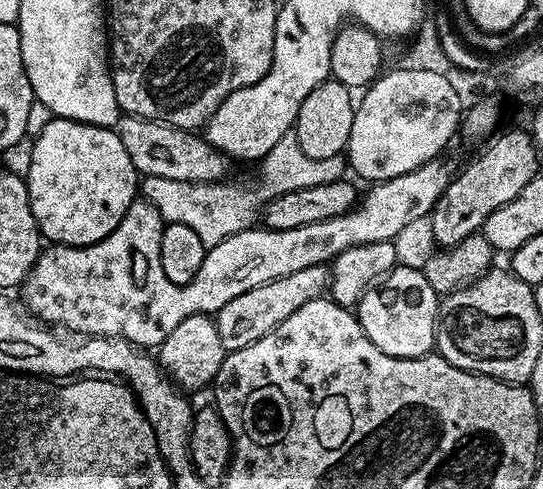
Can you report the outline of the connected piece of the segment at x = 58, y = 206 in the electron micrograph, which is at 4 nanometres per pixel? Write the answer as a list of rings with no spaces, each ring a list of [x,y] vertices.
[[[55,117],[45,131],[34,138],[32,145],[35,146],[31,149],[31,162],[27,165],[25,180],[33,219],[40,234],[56,245],[92,245],[109,236],[137,197],[137,174],[133,159],[129,159],[114,128]]]

